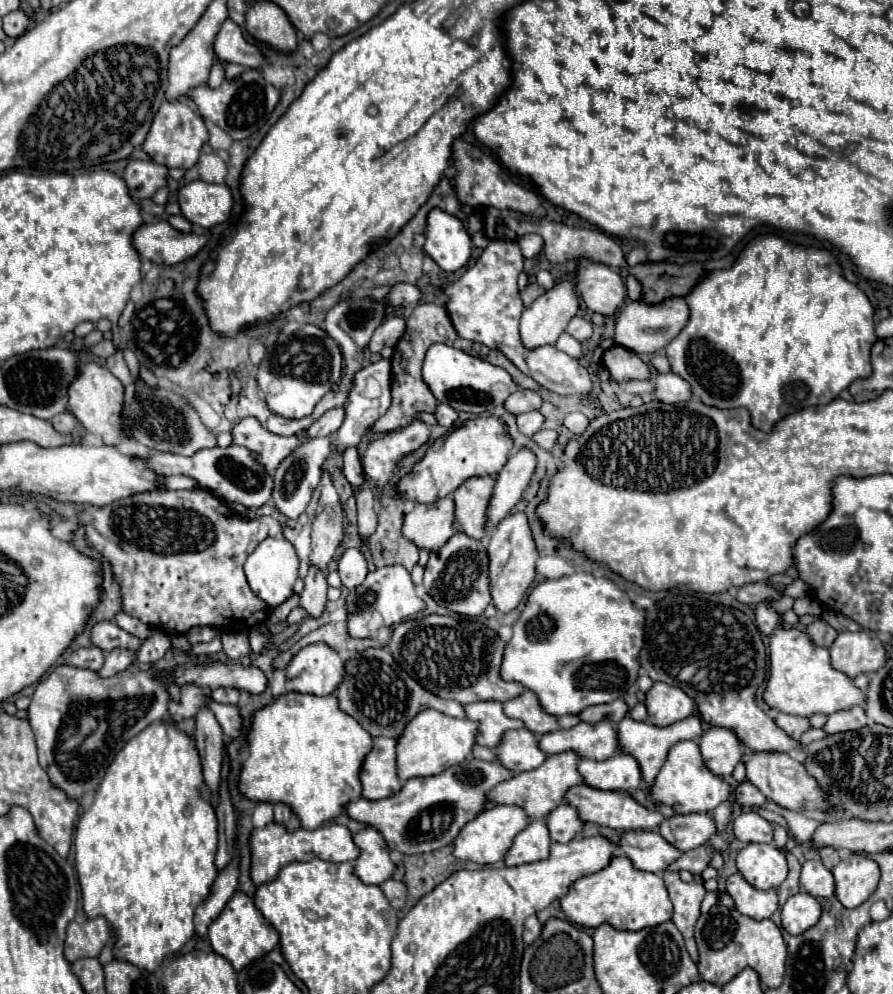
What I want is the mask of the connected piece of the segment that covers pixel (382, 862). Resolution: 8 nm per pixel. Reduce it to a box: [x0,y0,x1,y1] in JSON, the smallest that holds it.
[353,826,395,884]

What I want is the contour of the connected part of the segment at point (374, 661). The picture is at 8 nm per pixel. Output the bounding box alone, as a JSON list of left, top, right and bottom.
[335,648,465,736]

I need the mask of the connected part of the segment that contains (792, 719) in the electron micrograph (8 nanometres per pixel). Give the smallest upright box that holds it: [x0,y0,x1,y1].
[775,712,811,740]

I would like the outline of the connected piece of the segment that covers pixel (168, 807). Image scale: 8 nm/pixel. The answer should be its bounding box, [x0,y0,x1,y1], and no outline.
[75,722,217,972]

